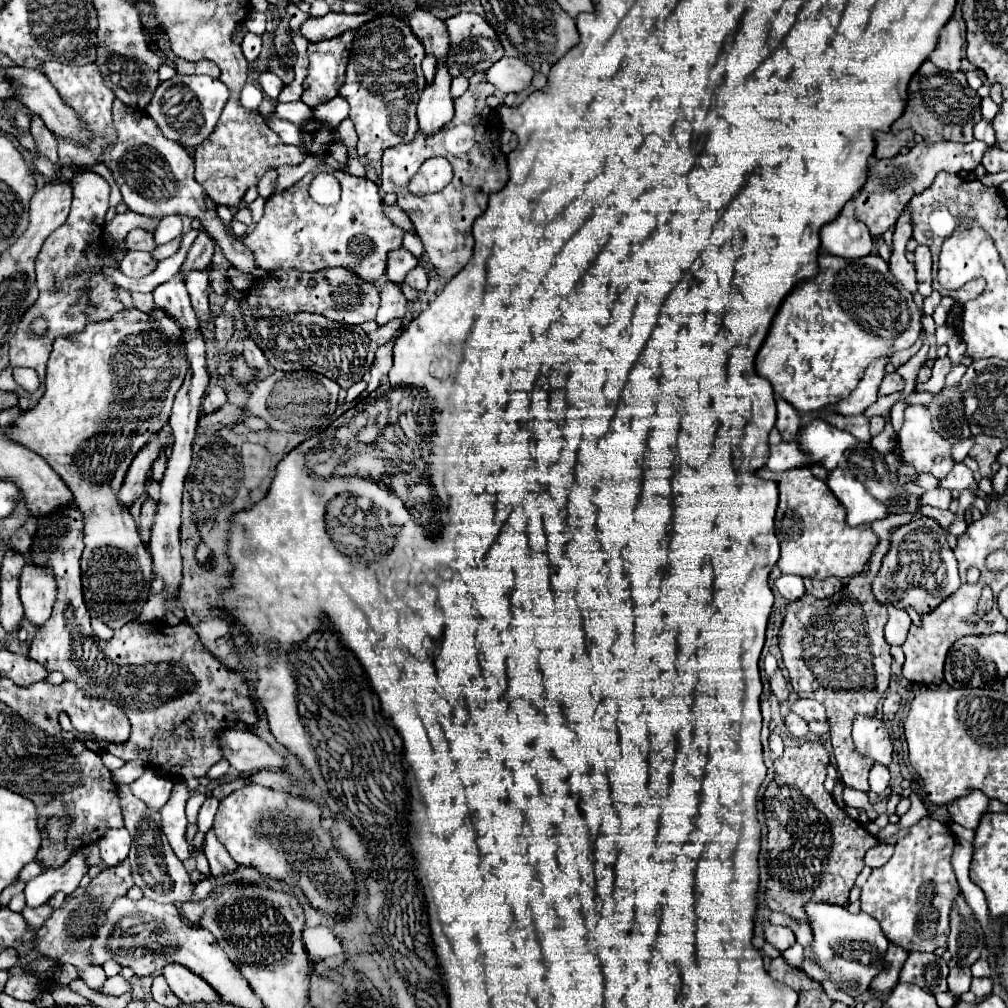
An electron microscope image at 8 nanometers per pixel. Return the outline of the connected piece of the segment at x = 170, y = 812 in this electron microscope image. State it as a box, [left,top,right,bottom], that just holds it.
[160,782,192,862]

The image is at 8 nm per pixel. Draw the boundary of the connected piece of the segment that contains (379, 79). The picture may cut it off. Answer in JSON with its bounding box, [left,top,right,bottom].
[338,14,424,162]

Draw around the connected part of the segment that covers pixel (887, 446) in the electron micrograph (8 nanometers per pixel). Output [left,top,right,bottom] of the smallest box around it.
[870,416,896,456]

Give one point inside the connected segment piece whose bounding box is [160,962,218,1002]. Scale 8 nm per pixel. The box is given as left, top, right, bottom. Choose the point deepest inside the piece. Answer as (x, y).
(186, 985)

